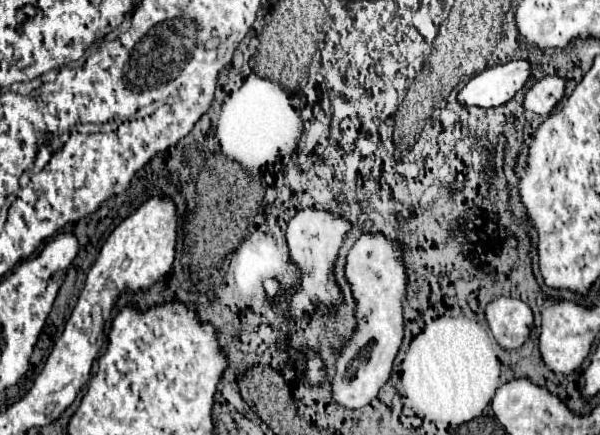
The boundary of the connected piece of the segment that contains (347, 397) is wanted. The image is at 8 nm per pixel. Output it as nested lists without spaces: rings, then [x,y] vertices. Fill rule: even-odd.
[[[364,233],[346,257],[346,277],[358,303],[358,331],[338,359],[338,369],[332,379],[334,399],[344,407],[358,409],[368,405],[392,373],[392,363],[404,337],[404,301],[408,289],[404,253],[408,249],[404,241],[390,239],[386,233]]]

